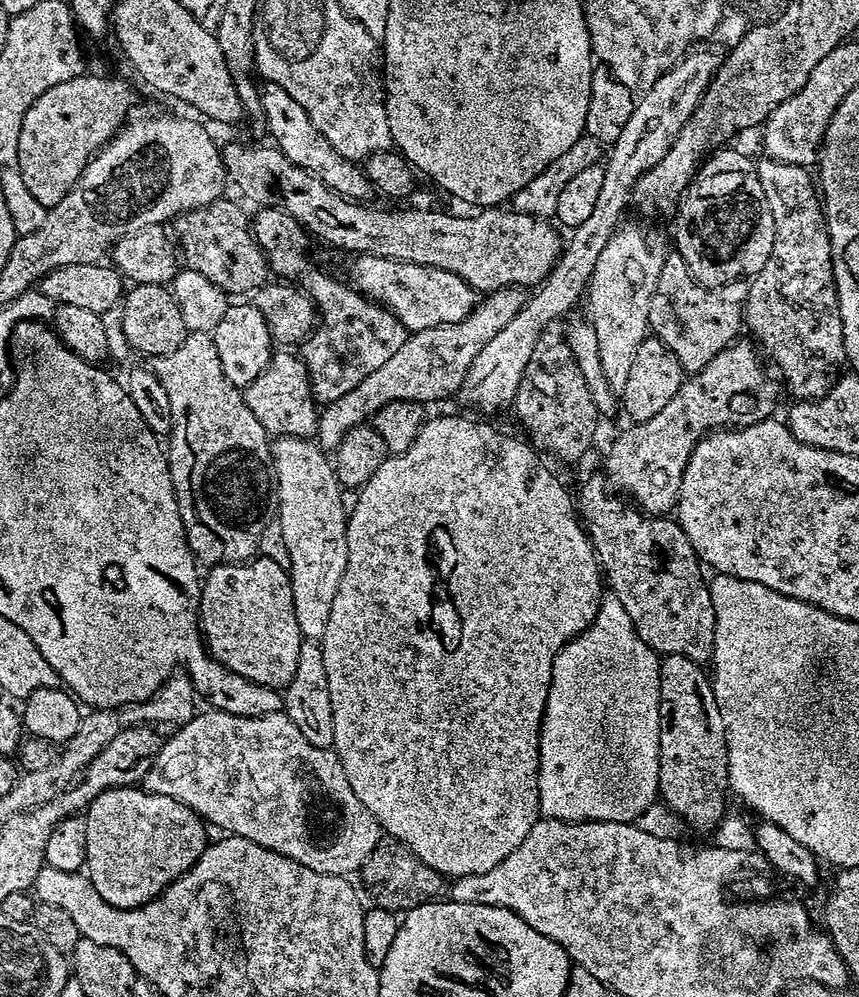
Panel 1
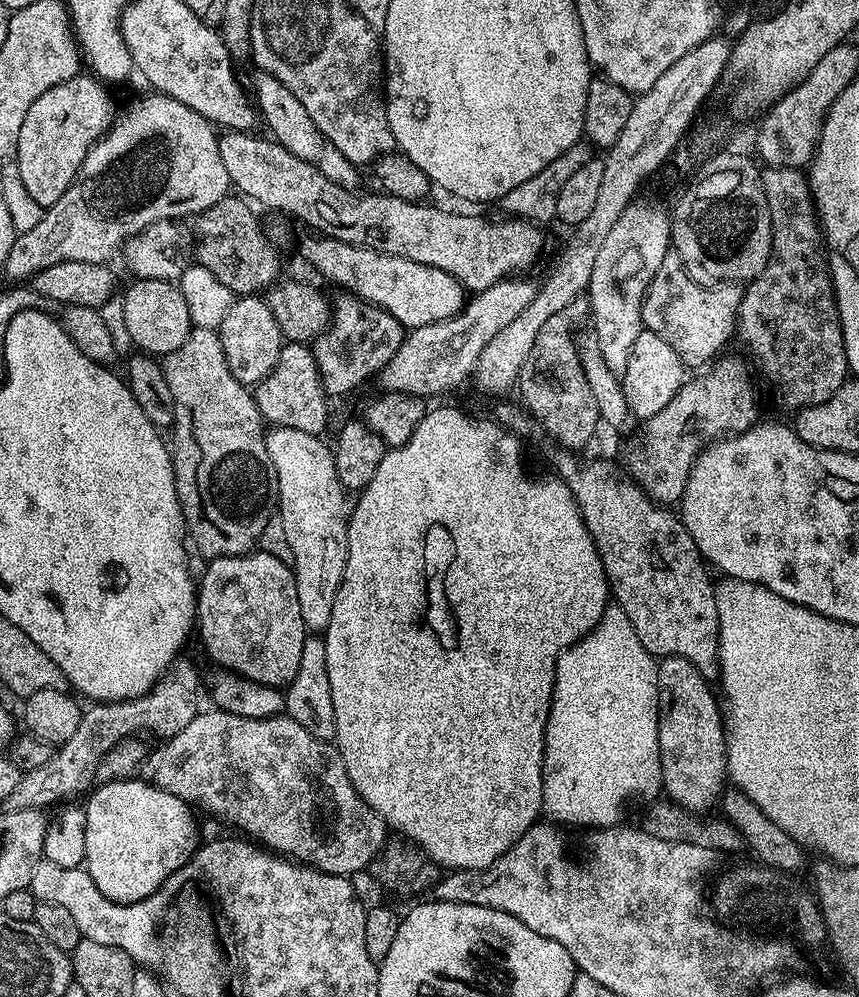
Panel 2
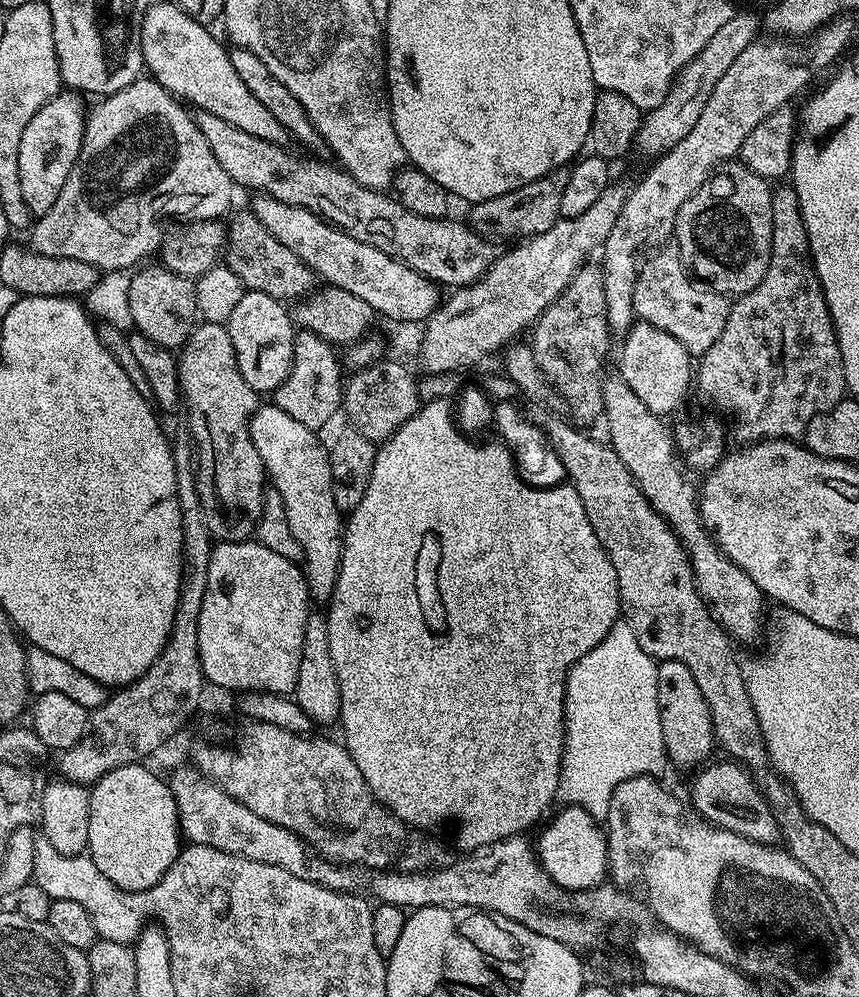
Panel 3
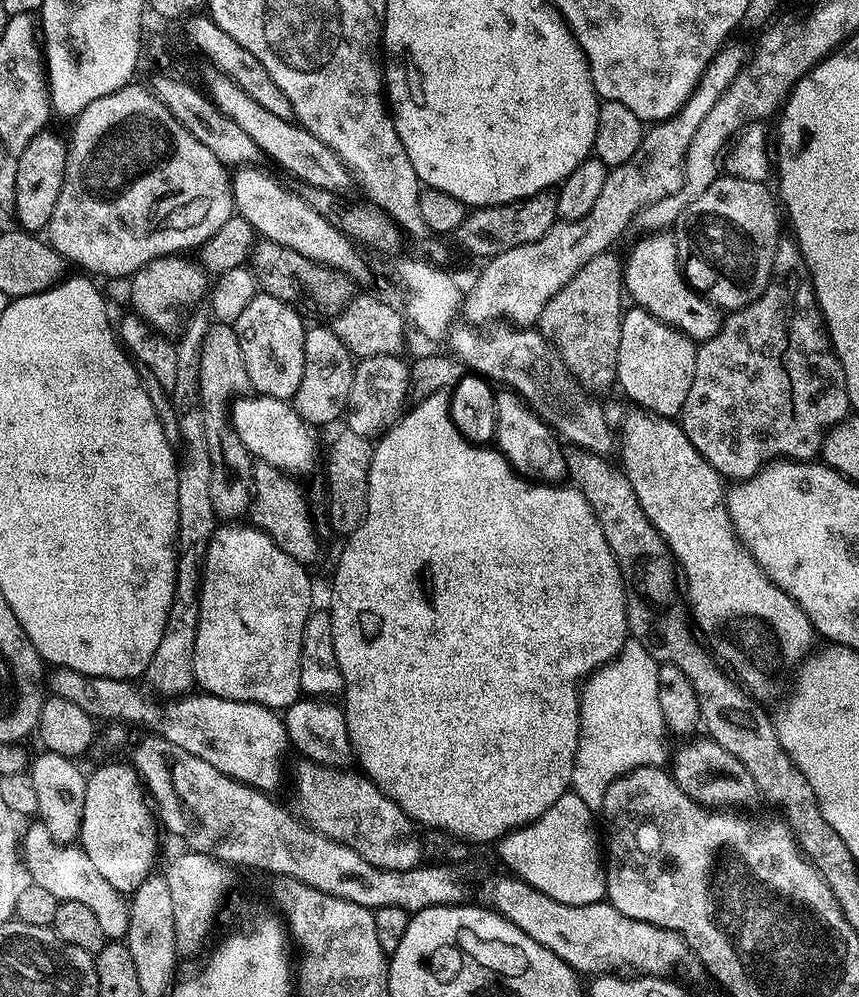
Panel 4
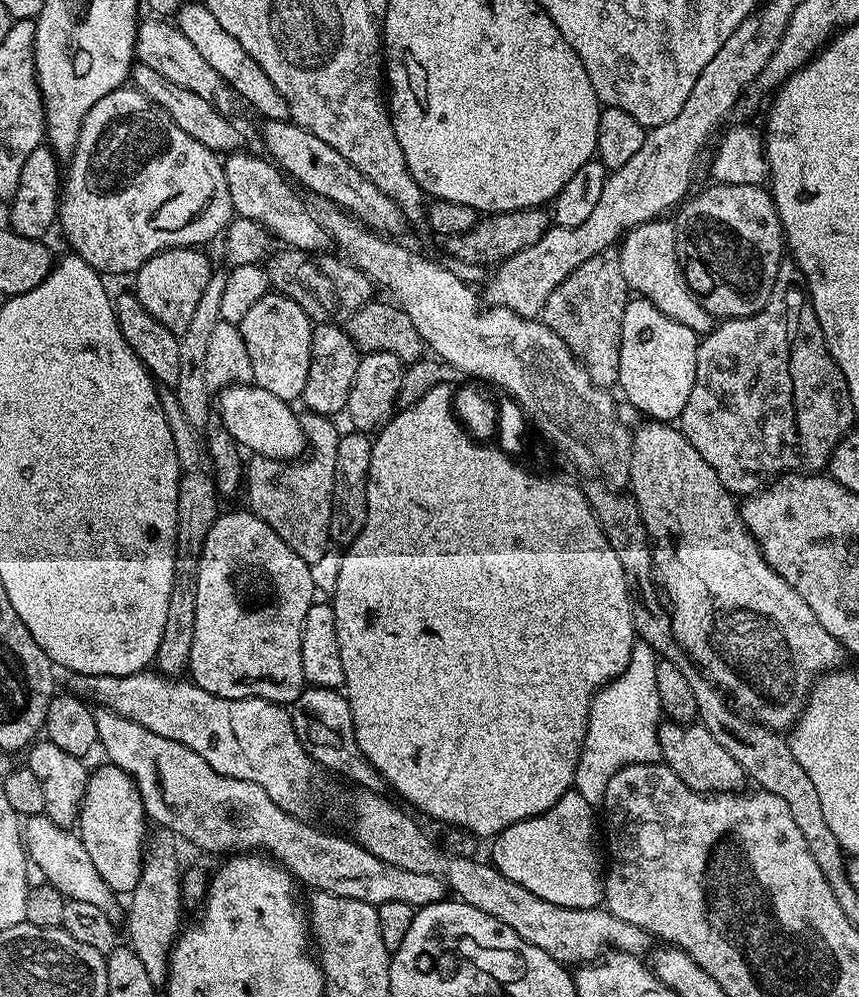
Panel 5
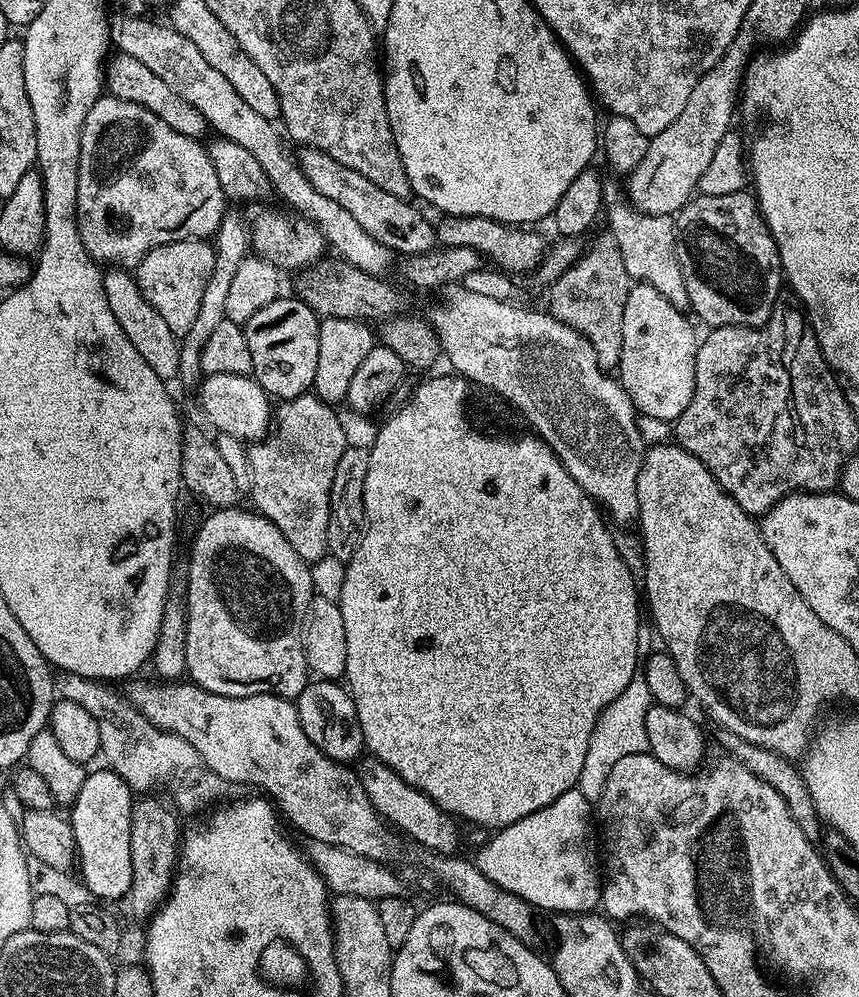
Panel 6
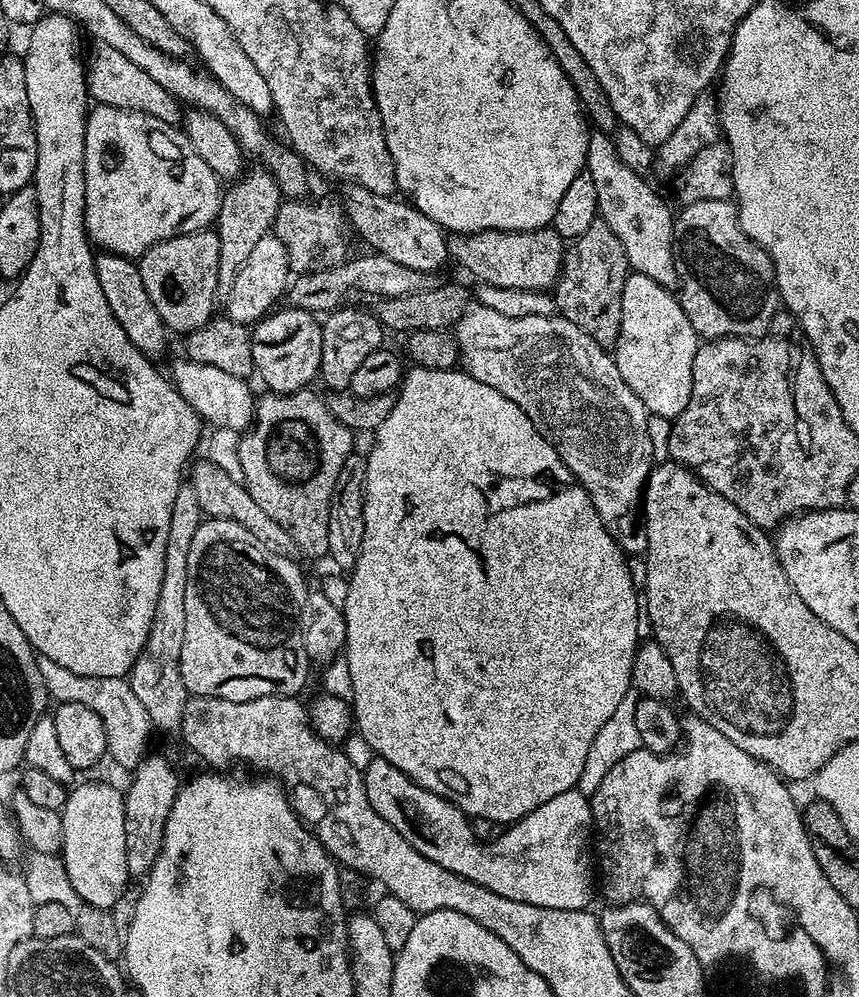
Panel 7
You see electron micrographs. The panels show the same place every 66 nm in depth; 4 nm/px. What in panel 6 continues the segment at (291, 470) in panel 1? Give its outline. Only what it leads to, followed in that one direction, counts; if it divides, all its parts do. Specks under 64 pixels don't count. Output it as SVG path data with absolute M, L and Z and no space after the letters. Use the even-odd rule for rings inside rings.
M208 374L201 379L198 385L200 391L200 408L208 415L207 422L221 437L233 436L236 440L255 442L263 440L269 435L274 424L274 404L267 392L251 375L239 376L238 374Z

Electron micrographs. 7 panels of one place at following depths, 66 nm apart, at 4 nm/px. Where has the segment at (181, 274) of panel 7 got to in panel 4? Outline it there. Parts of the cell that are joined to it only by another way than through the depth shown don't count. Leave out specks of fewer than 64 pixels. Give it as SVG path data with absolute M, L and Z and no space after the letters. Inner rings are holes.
M180 254L159 256L146 266L132 273L132 308L135 315L140 316L157 332L169 338L179 337L188 324L193 312L201 307L200 299L205 299L210 288L210 276L193 259L183 260Z

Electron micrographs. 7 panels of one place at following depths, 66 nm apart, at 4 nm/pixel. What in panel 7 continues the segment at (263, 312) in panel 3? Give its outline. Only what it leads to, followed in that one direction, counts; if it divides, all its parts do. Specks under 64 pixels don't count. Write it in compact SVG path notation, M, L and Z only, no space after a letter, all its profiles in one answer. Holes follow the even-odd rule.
M284 306L273 310L262 320L256 321L251 329L252 338L252 366L255 375L264 379L264 384L269 393L299 392L307 389L312 379L317 379L322 362L322 328L321 321L315 315L301 308Z

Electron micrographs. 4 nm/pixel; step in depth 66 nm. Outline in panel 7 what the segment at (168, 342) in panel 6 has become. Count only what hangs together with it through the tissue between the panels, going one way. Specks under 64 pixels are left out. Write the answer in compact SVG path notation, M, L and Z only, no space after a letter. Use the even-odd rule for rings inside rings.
M101 251L96 256L96 273L98 286L102 286L102 294L106 294L106 303L114 310L114 318L118 318L118 326L126 330L126 338L138 346L138 350L148 360L160 362L164 351L168 348L170 333L162 322L158 310L154 310L154 302L150 302L150 294L142 286L140 265L135 259L119 256L113 252Z

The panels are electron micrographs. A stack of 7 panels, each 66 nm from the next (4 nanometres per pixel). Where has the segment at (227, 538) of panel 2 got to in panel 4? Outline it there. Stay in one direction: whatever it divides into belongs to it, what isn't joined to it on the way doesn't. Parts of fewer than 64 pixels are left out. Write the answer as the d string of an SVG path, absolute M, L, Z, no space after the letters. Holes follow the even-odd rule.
M213 323L200 350L200 405L204 411L204 433L212 463L210 502L214 502L216 515L224 522L239 521L236 520L239 516L247 517L252 506L254 457L238 438L230 419L230 401L239 397L247 384L246 362L242 358L242 346L238 346L235 327Z

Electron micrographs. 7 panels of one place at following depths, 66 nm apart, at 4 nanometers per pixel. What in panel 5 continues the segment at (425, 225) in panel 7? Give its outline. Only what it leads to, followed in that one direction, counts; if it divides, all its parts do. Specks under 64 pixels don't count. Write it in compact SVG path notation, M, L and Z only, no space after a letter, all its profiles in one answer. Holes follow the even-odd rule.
M291 119L264 120L262 126L264 126L264 144L269 152L267 155L305 193L313 192L320 200L332 201L337 208L351 212L376 234L383 234L388 238L400 238L404 231L406 233L409 231L410 225L404 219L400 207L390 198L386 198L386 194L382 194L370 182L370 178L366 178L366 174L362 174L353 164L346 162L346 158L342 158L342 154L338 154L334 146L326 146L322 138L314 138L310 130L299 128Z

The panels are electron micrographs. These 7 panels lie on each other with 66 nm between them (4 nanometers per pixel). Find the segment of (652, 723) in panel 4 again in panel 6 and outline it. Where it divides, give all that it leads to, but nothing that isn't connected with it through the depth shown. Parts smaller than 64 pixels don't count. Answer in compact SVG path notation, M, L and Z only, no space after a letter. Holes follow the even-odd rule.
M637 678L602 710L596 719L594 734L590 734L590 750L586 750L586 762L582 762L579 789L587 800L599 801L602 790L606 786L606 778L610 778L610 770L614 770L621 758L630 758L630 754L648 752L646 742L646 710L654 701L643 678Z

